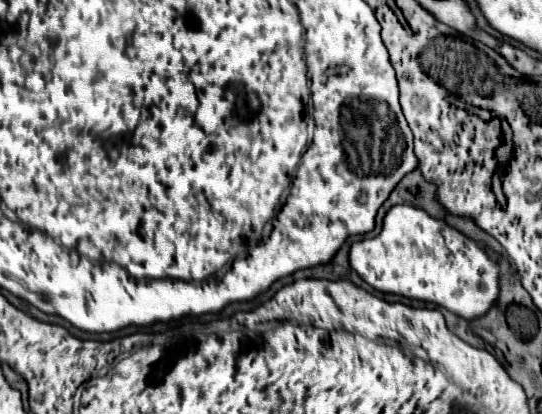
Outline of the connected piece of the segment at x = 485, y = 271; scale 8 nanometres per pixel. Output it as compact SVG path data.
M405 204L385 214L379 236L351 244L349 266L377 292L433 302L467 322L485 316L499 298L499 264L459 230Z

